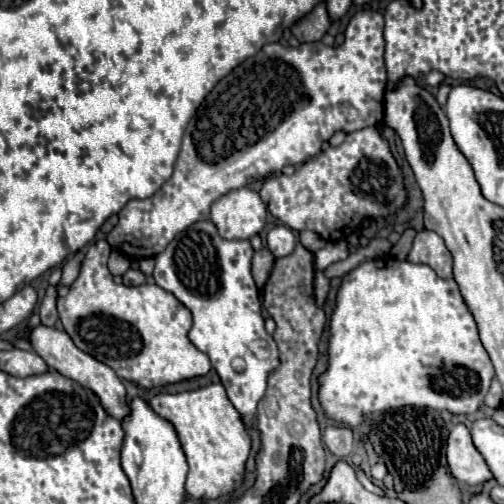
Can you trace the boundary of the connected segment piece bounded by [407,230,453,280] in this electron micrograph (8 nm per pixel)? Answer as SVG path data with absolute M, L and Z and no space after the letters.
M421 230L417 232L415 240L413 240L413 248L407 254L409 262L415 264L427 264L431 266L439 278L453 278L453 258L445 246L445 242L441 240L441 236L437 236L435 232L429 230Z

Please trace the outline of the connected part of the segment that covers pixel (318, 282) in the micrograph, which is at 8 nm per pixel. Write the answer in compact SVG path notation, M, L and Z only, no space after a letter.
M321 270L315 272L315 298L317 298L317 304L325 302L327 290L329 290L329 280L325 278L325 274Z

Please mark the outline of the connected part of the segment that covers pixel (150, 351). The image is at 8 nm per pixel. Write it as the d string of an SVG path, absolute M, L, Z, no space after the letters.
M107 240L93 242L79 278L69 286L65 296L57 298L59 320L75 346L113 368L119 378L147 390L205 376L211 364L209 356L197 350L187 336L191 330L189 308L157 284L115 284L107 270L109 250Z

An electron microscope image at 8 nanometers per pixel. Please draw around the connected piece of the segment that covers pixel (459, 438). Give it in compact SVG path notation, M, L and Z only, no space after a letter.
M463 424L451 428L447 440L447 462L451 474L463 484L483 486L487 480L493 478L493 472L489 470L481 452L475 448L469 430Z

